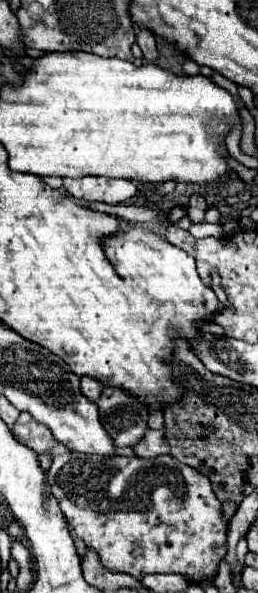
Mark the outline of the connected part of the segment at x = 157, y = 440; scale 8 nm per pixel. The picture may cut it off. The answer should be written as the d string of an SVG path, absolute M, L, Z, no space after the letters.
M147 430L147 434L139 440L139 446L133 446L135 456L153 458L161 454L169 454L169 442L165 440L161 430Z

